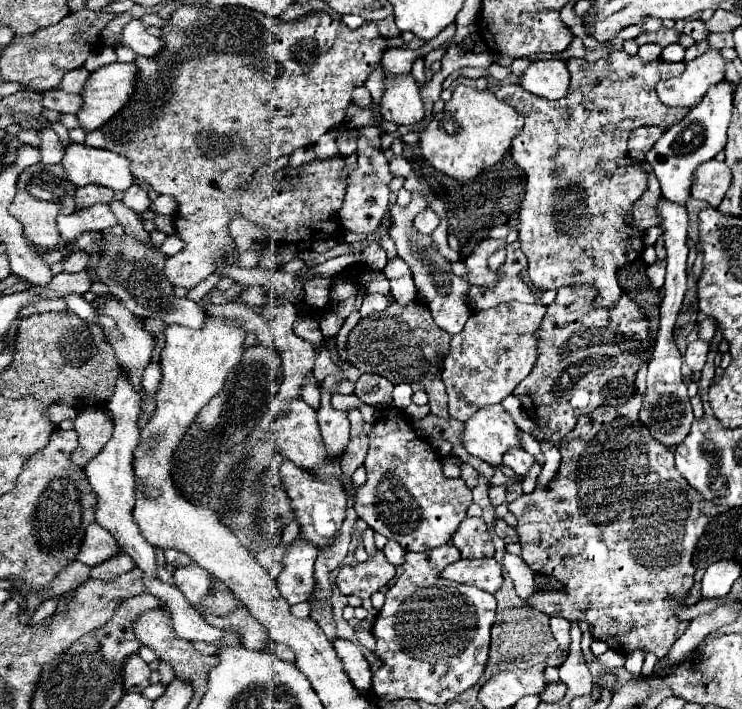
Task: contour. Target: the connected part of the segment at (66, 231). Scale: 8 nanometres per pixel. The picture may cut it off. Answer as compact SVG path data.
M94 204L88 208L80 208L68 216L58 216L56 222L58 222L60 238L64 240L64 244L70 244L76 238L80 238L84 232L90 232L90 230L102 232L114 226L118 220L112 214L108 204Z

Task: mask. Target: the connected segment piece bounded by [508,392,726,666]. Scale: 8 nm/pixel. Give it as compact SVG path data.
M634 392L622 406L600 406L592 414L580 416L574 430L566 436L568 444L558 444L562 462L556 476L546 486L536 486L534 492L522 494L508 504L508 510L518 518L516 530L526 564L534 572L552 576L564 584L564 592L540 590L534 606L548 616L562 616L574 622L586 620L592 626L594 640L606 642L616 652L630 652L634 648L644 652L652 650L662 666L678 628L666 600L680 604L692 588L696 572L692 554L696 542L708 522L726 508L714 508L714 504L702 500L702 496L682 480L674 468L674 454L642 428L638 420L640 406L642 396Z

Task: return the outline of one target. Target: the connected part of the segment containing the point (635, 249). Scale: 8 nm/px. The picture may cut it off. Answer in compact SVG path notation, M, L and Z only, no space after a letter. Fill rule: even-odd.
M614 50L610 54L610 58L602 58L598 62L586 62L586 60L578 60L578 58L570 58L566 60L566 66L568 66L568 72L570 72L570 86L568 86L568 94L560 100L546 100L546 98L540 98L540 96L534 96L530 92L526 92L522 86L514 84L514 86L500 86L500 90L496 92L496 98L506 102L508 106L516 108L522 118L524 118L524 126L522 126L522 132L518 132L512 140L512 158L514 162L524 170L526 174L526 194L524 194L524 200L522 200L522 206L520 206L520 226L518 226L518 240L520 240L520 246L522 246L522 252L526 254L526 260L528 260L528 280L532 286L536 286L538 290L560 290L562 286L574 286L574 284L590 284L596 288L598 296L594 298L594 308L612 308L618 304L618 300L622 298L622 288L618 284L618 270L622 266L626 266L628 262L640 258L642 250L644 250L644 232L638 232L634 230L632 226L626 224L624 216L626 212L630 210L630 206L634 204L636 198L642 196L642 192L646 190L646 172L640 168L638 162L634 162L630 156L628 156L628 146L626 146L626 140L628 140L628 134L634 130L634 128L640 128L640 126L660 126L662 130L670 128L672 124L680 122L686 114L688 114L688 108L668 108L664 106L658 96L656 96L656 84L664 78L674 78L674 76L680 76L684 72L684 62L678 62L678 64L668 64L664 60L654 60L650 64L644 64L638 56L628 56L624 50L618 52Z

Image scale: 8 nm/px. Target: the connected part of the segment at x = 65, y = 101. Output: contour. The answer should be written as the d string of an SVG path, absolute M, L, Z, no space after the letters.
M52 88L48 92L42 94L42 106L48 108L48 110L54 110L54 112L78 112L80 108L80 94L68 94L64 92L62 88Z

